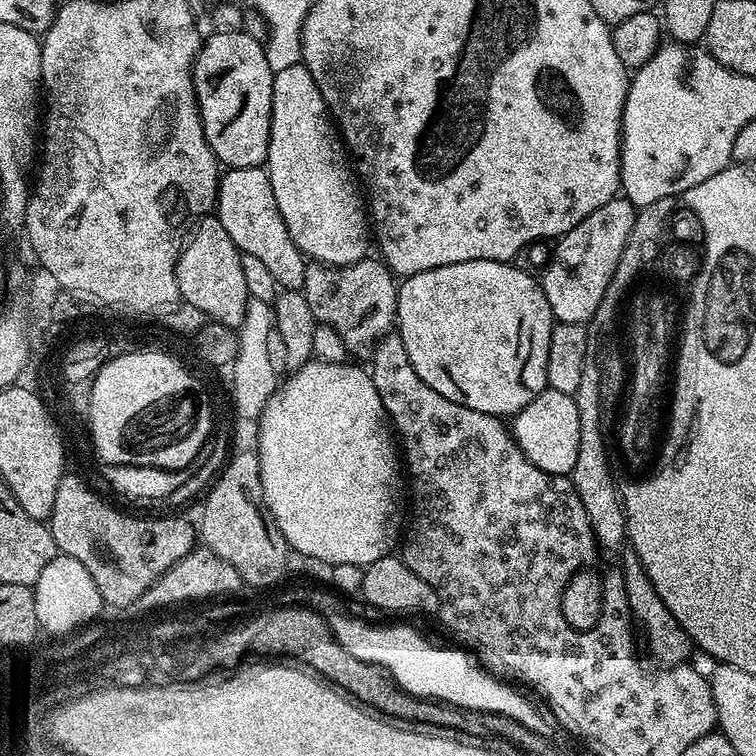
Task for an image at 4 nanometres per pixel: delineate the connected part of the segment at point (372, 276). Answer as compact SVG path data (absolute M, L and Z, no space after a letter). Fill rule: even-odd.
M365 258L356 264L325 266L315 262L306 267L302 289L318 322L332 327L349 353L371 353L376 343L393 331L396 322L398 280L391 268L379 259Z

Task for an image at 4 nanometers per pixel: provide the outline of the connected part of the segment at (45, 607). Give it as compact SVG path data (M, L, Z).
M63 554L54 557L46 570L38 574L34 591L34 606L38 610L40 627L45 633L53 632L52 636L56 638L67 637L85 625L91 625L97 619L95 616L99 614L100 608L105 607L98 586L94 586L94 578L90 578L90 570L86 570L86 566L78 562L78 558Z

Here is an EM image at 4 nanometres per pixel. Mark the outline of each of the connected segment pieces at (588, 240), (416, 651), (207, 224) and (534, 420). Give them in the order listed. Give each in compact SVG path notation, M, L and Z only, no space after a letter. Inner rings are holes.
M617 198L594 210L594 214L578 222L574 230L559 237L557 244L560 245L557 248L555 246L542 272L544 293L550 302L552 315L559 323L588 324L591 321L622 258L630 230L634 230L637 211L636 205L631 204L627 198Z
M312 596L319 604L317 612L328 621L333 634L339 634L340 640L356 652L354 658L364 656L364 660L384 660L412 692L432 692L432 696L452 696L452 700L460 700L460 704L476 704L476 708L504 708L504 712L512 712L512 716L520 716L524 726L534 730L536 734L550 733L552 724L544 721L536 713L536 708L524 696L515 692L511 683L497 678L483 667L475 656L459 647L439 648L431 644L424 636L419 636L412 628L371 628L360 620L355 620L347 611L333 611L328 600L320 600L320 596Z
M209 214L195 225L196 233L187 237L176 260L176 290L185 304L196 306L209 321L236 330L244 321L249 294L246 277L242 275L241 252L236 249L230 234L215 215Z
M547 387L521 412L516 413L510 424L510 431L516 444L530 458L538 470L546 470L555 476L568 476L578 462L578 406L575 396L567 396L558 390Z

